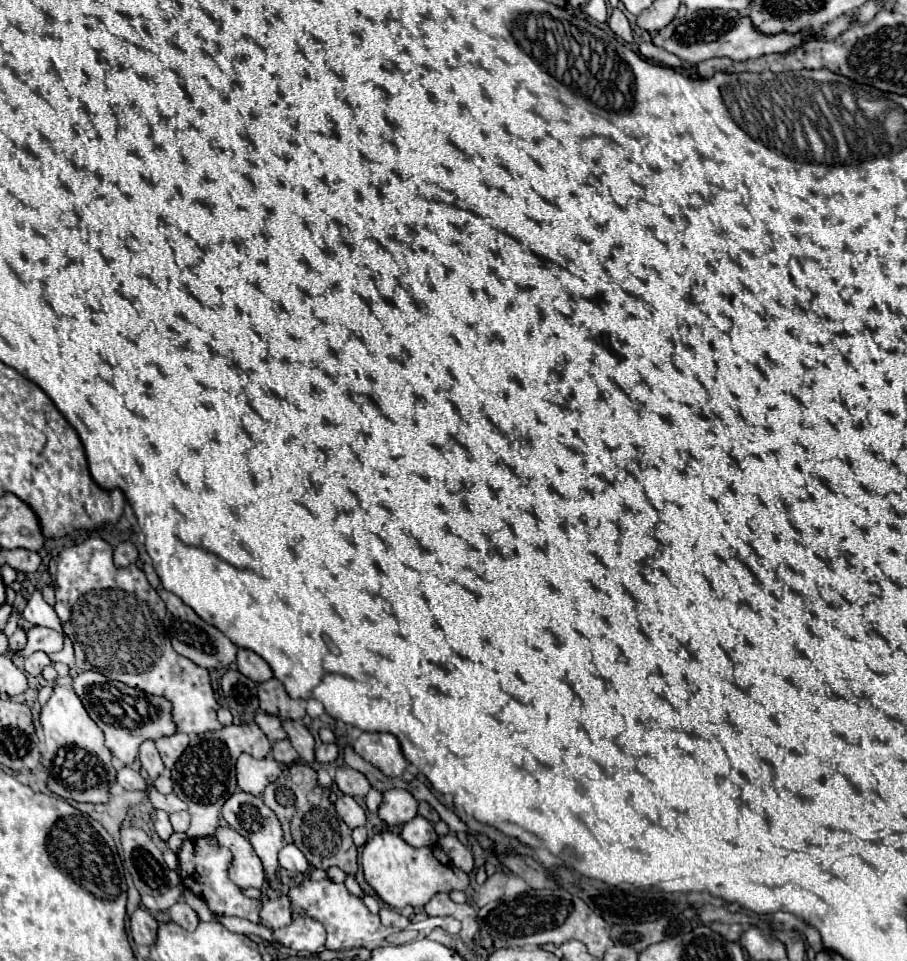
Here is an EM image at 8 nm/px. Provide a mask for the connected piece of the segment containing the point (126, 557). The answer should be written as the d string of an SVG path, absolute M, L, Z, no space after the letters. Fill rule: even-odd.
M122 541L116 549L114 549L114 563L118 567L128 567L138 559L138 551L134 547L132 541Z

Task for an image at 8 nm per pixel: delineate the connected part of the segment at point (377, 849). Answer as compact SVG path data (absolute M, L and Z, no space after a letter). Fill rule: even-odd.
M388 831L374 835L364 845L364 849L362 849L362 867L364 867L364 875L366 875L366 881L370 883L370 887L378 893L378 897L382 901L386 901L394 909L404 909L406 905L424 907L436 893L448 893L452 889L468 891L468 875L464 871L452 867L452 863L440 851L440 847L432 845L432 847L418 847L418 849L414 849L400 835L394 835L394 833L388 833Z

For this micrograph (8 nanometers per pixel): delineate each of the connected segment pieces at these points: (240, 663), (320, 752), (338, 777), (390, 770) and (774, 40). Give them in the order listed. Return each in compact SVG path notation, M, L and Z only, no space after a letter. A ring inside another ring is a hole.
M238 649L236 667L238 667L238 671L242 675L248 675L256 683L262 683L264 679L270 679L272 677L270 665L260 655L256 655L250 649Z
M328 743L328 745L320 745L316 747L316 761L318 763L334 763L336 757L340 753L340 747L336 743Z
M336 767L336 775L334 775L334 783L338 785L338 789L350 797L366 797L366 793L370 791L370 783L368 779L350 767Z
M362 733L354 741L354 751L388 777L400 777L406 769L400 743L392 733Z
M686 11L684 15L672 19L652 37L656 47L666 49L668 53L680 57L688 63L700 63L714 57L728 57L732 61L746 61L752 57L762 57L770 53L784 53L804 41L802 35L760 35L760 31L752 31L752 23L744 19L738 11Z

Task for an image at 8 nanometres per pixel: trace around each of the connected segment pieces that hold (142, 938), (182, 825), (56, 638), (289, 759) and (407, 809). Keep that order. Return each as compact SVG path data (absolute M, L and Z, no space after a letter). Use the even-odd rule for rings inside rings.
M140 907L130 915L130 931L136 945L152 945L156 939L156 927L158 921Z
M186 811L172 813L170 815L170 823L172 823L172 827L174 827L176 833L186 833L188 831L188 825L190 825L190 815Z
M32 627L28 631L28 643L24 645L24 655L32 655L34 651L44 651L44 653L56 653L64 645L62 633L46 627Z
M282 739L282 741L274 741L272 743L272 757L284 765L288 763L294 763L298 761L298 755L294 751L294 747L288 743L288 739Z
M388 789L382 793L378 817L386 825L402 825L414 819L418 813L418 801L406 789Z

